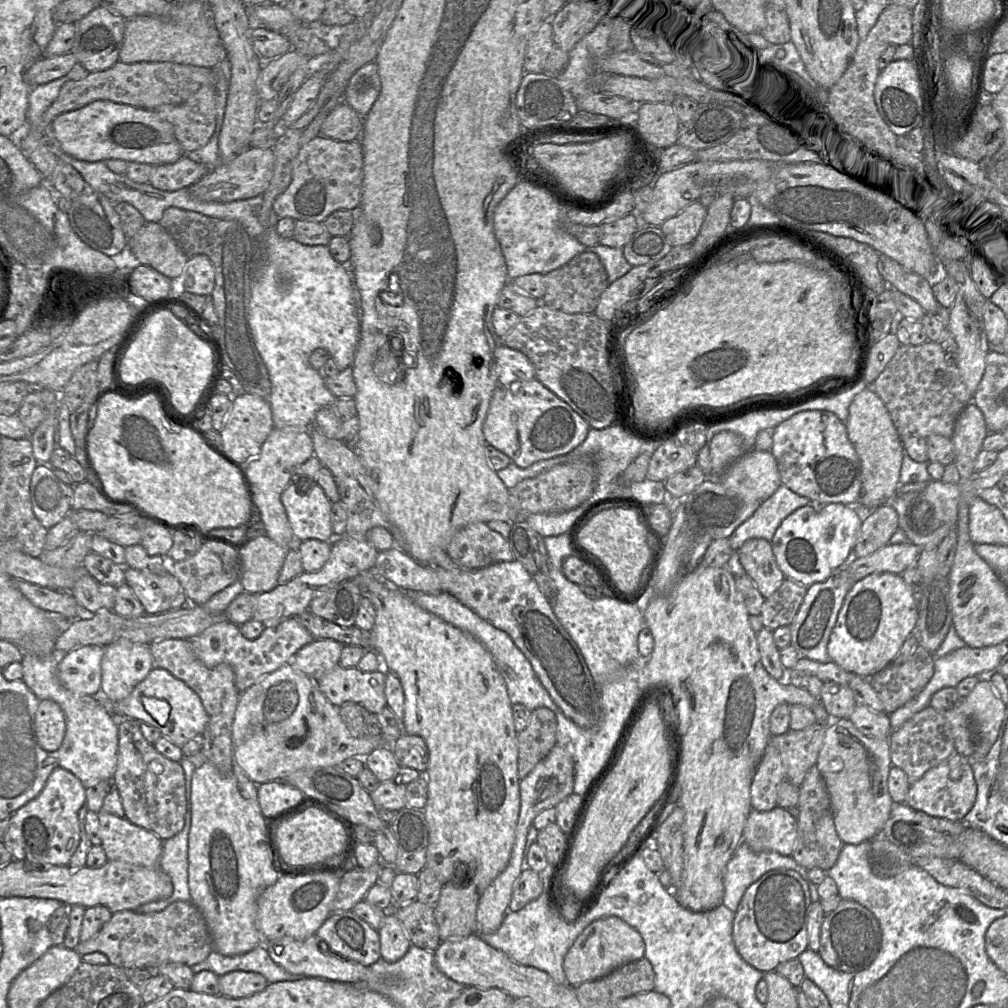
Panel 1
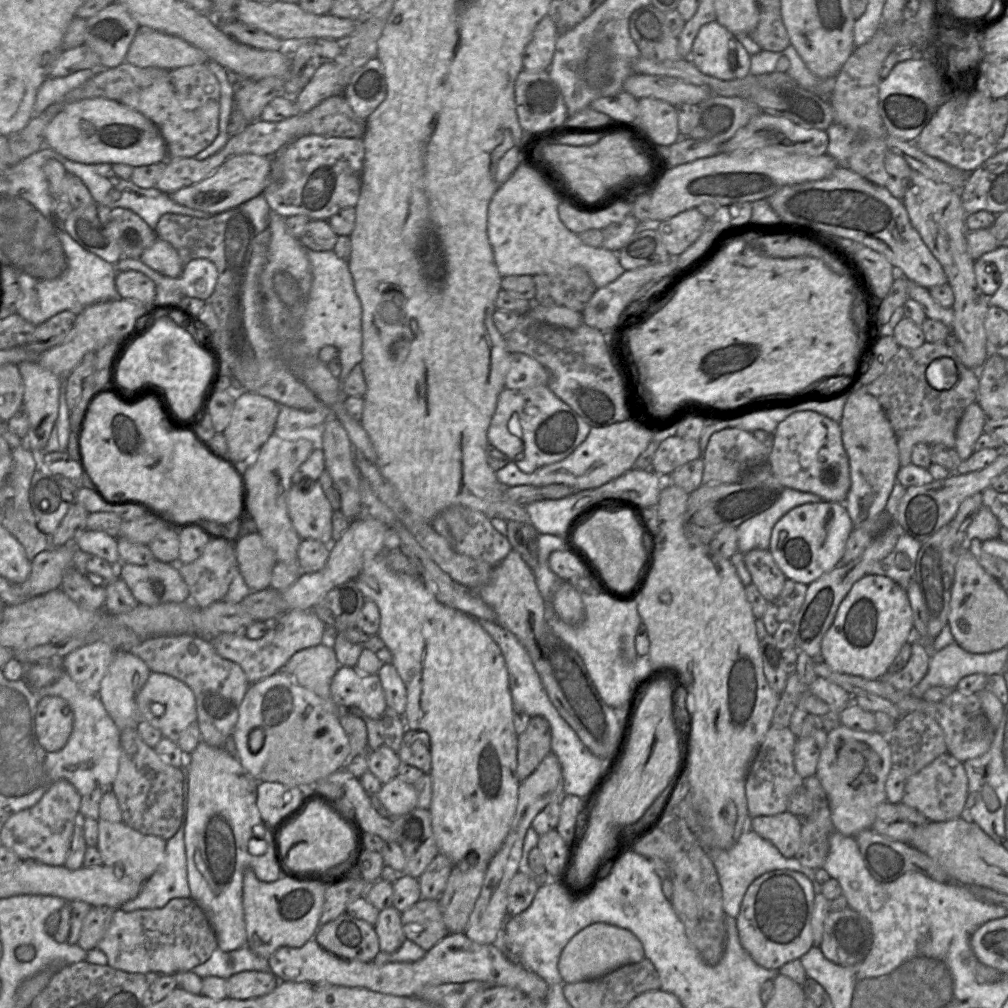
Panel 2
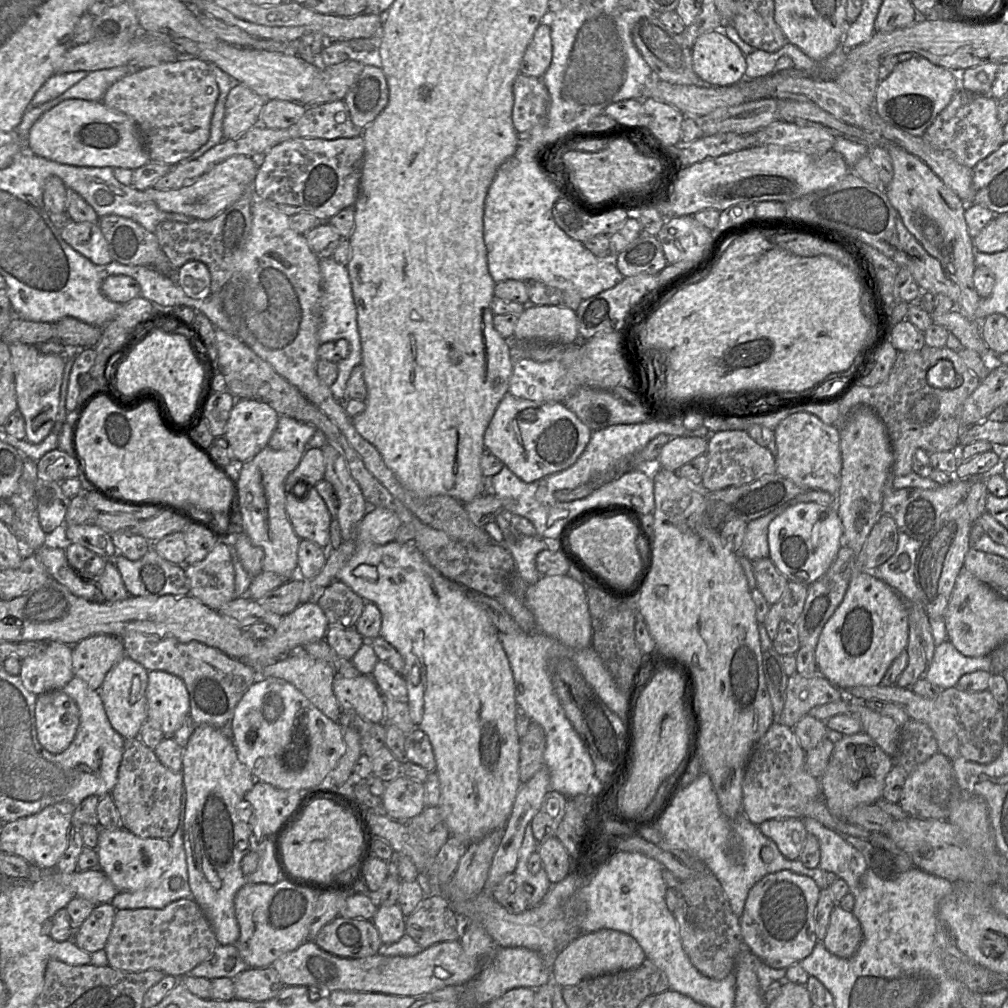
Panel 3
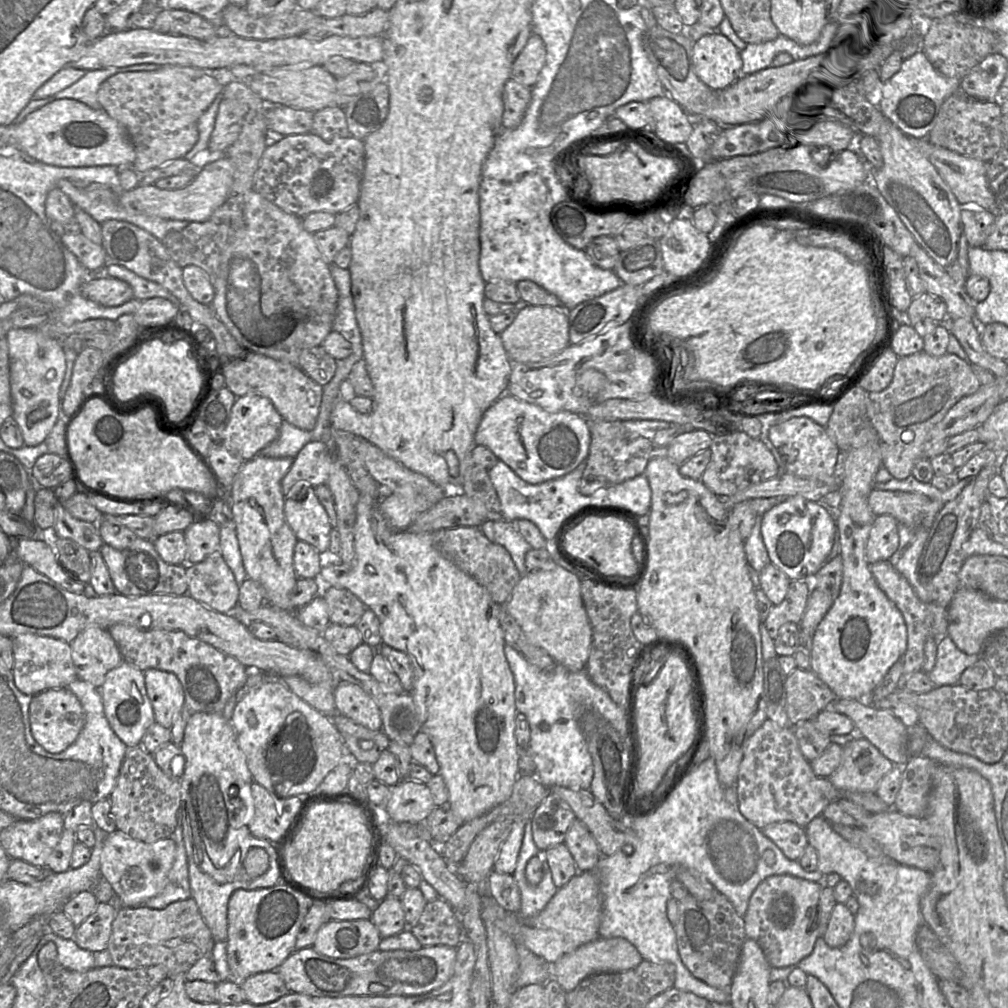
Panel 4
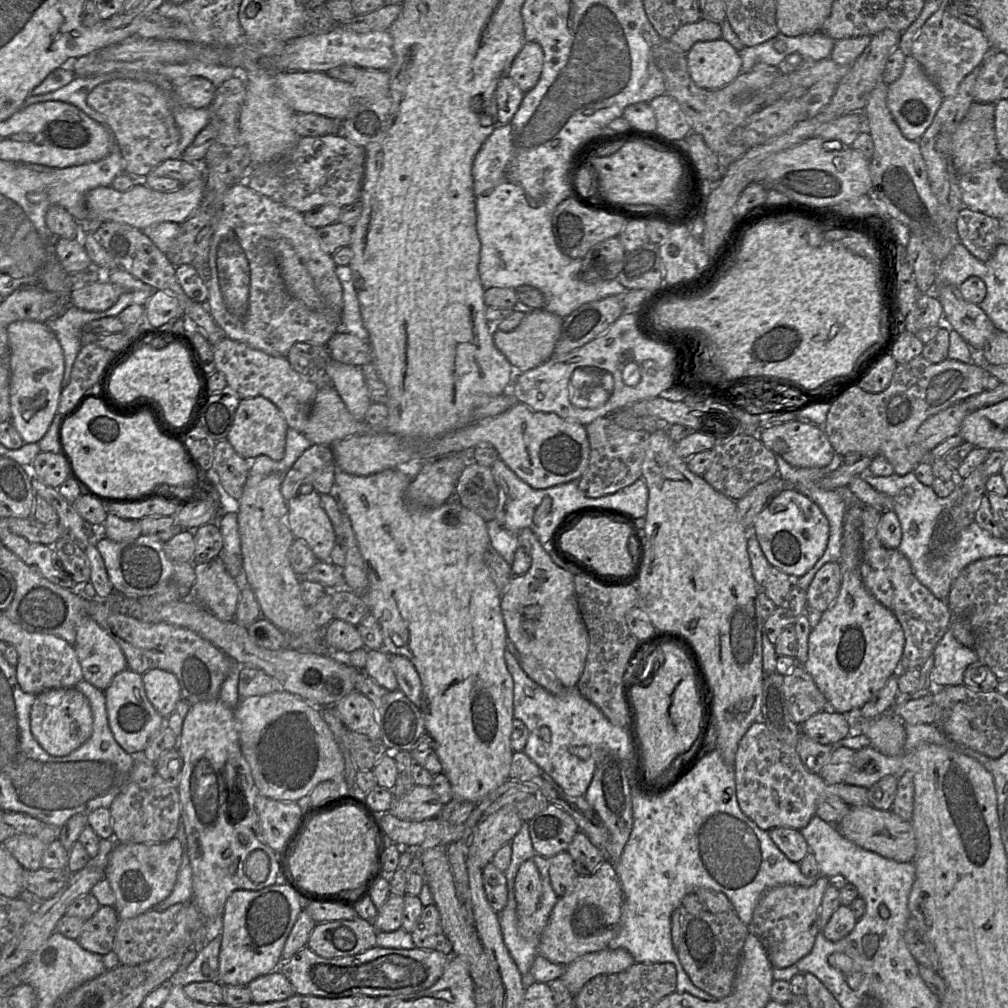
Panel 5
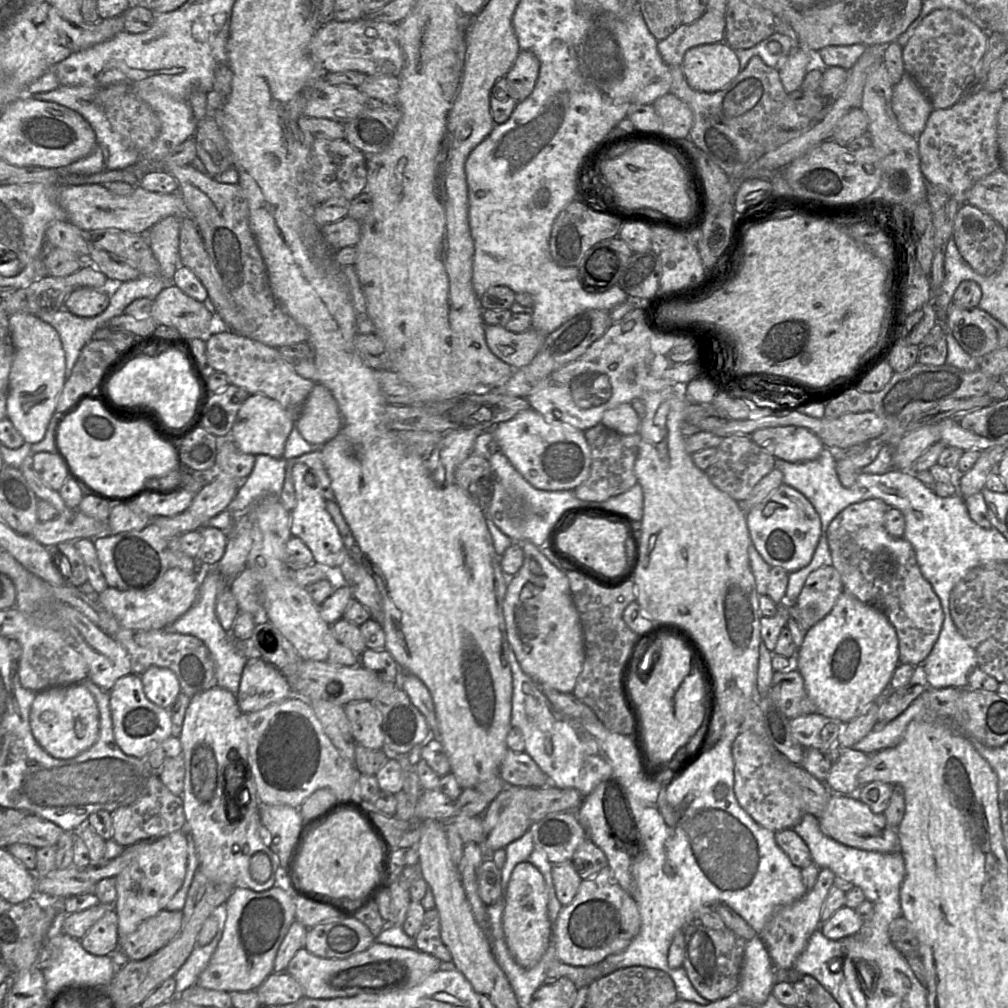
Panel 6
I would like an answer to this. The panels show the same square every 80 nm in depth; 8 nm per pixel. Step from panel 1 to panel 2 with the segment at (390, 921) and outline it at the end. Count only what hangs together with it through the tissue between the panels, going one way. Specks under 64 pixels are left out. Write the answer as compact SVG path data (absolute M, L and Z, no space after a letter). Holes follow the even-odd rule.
M392 906L379 911L374 929L382 952L397 951L406 939L401 925L401 913Z

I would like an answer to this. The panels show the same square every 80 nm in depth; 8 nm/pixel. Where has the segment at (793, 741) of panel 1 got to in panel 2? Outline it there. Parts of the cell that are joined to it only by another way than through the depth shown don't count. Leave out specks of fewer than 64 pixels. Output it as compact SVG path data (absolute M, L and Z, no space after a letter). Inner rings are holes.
M822 728L809 736L797 738L794 746L794 766L803 779L816 775L821 751L827 743L827 732Z

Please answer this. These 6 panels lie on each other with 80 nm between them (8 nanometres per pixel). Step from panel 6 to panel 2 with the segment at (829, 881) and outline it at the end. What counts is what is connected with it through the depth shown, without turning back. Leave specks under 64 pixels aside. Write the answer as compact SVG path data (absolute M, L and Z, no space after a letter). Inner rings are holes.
M780 869L756 878L746 890L736 917L740 943L753 960L766 969L779 970L785 963L800 959L813 946L811 919L816 893L812 882L804 874Z

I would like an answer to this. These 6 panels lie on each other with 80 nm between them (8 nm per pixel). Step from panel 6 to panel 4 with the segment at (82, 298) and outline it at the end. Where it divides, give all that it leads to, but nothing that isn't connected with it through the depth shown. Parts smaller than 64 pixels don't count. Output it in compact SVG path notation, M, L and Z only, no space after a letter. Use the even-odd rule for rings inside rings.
M105 272L96 273L80 287L81 295L104 307L120 306L134 298L132 288L126 282L109 277Z

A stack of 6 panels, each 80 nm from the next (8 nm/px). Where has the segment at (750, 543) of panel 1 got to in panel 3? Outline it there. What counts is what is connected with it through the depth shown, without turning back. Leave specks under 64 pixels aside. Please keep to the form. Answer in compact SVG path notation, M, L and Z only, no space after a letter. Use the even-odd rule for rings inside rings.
M769 557L751 562L757 588L770 605L777 603L786 589L788 579L778 571Z

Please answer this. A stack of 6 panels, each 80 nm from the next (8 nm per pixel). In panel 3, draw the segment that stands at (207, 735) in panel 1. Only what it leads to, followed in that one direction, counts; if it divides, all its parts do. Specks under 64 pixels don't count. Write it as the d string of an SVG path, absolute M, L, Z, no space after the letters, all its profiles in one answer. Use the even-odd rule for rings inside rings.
M128 632L121 640L125 655L148 671L165 671L183 680L190 697L189 717L196 726L208 725L221 730L229 727L237 704L258 679L258 673L244 661L199 641L181 642L174 637L138 632Z

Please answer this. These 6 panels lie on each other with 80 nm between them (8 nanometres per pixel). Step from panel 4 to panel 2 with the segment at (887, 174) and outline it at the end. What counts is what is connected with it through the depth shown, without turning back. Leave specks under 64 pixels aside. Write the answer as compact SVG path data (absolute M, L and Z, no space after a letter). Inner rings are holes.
M912 170L909 188L902 202L912 226L941 264L947 276L947 283L952 288L954 303L951 308L954 312L954 321L950 329L965 347L965 366L979 371L990 354L990 343L984 328L990 296L983 293L978 286L974 273L975 260L967 251L966 213L961 202L960 192L945 183L935 182Z

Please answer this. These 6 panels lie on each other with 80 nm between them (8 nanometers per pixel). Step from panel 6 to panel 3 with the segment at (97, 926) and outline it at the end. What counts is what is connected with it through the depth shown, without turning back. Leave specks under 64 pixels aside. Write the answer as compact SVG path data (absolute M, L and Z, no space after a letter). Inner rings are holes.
M111 903L96 905L81 927L74 932L73 940L76 945L90 954L104 949L116 911Z

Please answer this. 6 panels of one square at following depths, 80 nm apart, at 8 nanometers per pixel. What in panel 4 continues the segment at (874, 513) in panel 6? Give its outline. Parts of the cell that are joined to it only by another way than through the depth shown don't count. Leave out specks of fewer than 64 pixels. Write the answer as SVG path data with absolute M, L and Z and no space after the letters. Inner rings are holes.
M882 560L869 564L869 569L875 578L879 588L886 594L902 613L907 628L907 649L902 658L903 680L911 674L922 671L925 661L924 646L929 638L941 641L947 636L948 616L947 608L933 602L923 602L915 594L907 579L900 574L888 560Z

